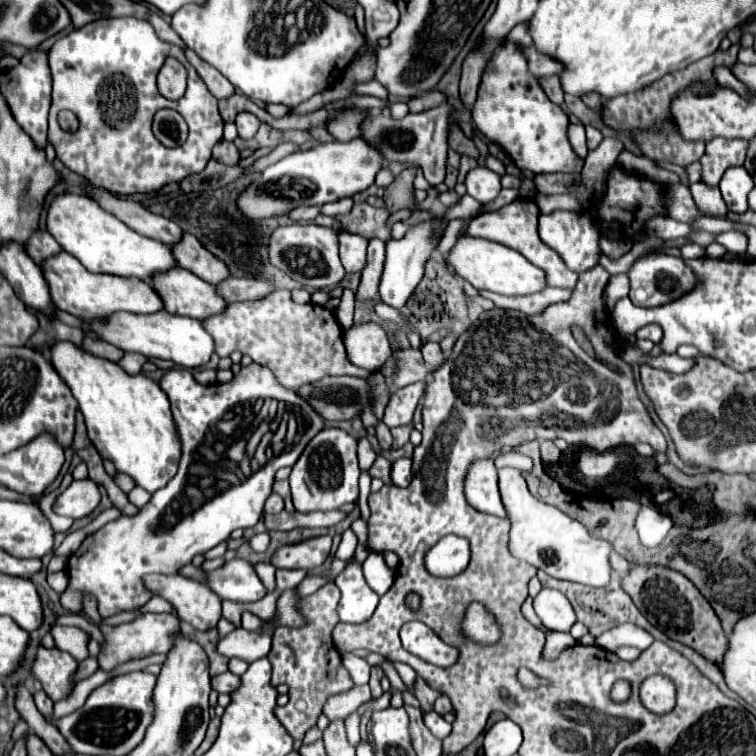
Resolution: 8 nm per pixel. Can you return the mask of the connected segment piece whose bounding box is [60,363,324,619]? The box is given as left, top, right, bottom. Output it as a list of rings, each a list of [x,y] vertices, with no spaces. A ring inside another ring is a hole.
[[[250,363],[242,367],[238,375],[230,383],[212,383],[200,385],[194,381],[188,369],[170,369],[160,379],[160,387],[168,395],[172,419],[176,423],[182,455],[178,463],[178,473],[166,487],[156,491],[152,499],[136,513],[122,515],[116,521],[110,521],[96,533],[88,535],[80,549],[68,559],[68,587],[60,595],[60,605],[70,613],[82,613],[82,595],[92,595],[98,601],[98,613],[106,619],[122,611],[138,611],[144,603],[154,595],[144,585],[144,575],[160,573],[160,575],[176,575],[184,565],[192,561],[194,555],[202,555],[218,543],[226,541],[234,529],[254,527],[264,515],[264,503],[272,493],[274,475],[280,467],[292,467],[308,441],[324,429],[324,419],[304,403],[296,391],[280,387],[270,369],[260,367],[258,363]],[[270,401],[276,403],[276,409],[270,409]],[[254,433],[252,447],[246,449],[246,459],[250,457],[250,473],[248,461],[234,457],[232,451],[240,441],[250,439]]]

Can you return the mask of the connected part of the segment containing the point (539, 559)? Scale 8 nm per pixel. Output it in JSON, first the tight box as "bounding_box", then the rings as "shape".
{"bounding_box":[498,467,612,587],"shape":[[[508,467],[506,469],[498,469],[498,489],[500,489],[502,505],[504,505],[504,509],[508,513],[508,521],[510,521],[510,543],[508,543],[508,549],[510,549],[510,553],[516,559],[522,559],[522,561],[530,563],[536,569],[542,569],[550,577],[556,577],[556,579],[576,581],[576,583],[592,585],[592,587],[606,587],[608,585],[608,579],[610,579],[610,561],[608,561],[608,555],[612,551],[612,547],[610,547],[608,541],[590,535],[580,521],[568,517],[560,509],[538,501],[528,491],[526,481],[524,481],[524,477],[522,477],[522,473],[518,469],[508,469]]]}

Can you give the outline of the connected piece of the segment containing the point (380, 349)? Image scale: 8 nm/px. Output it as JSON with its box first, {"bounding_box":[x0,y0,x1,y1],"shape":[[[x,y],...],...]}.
{"bounding_box":[344,321,392,373],"shape":[[[372,321],[354,325],[344,335],[344,341],[346,341],[346,353],[350,355],[350,363],[368,369],[370,373],[380,371],[386,359],[392,355],[384,329]]]}

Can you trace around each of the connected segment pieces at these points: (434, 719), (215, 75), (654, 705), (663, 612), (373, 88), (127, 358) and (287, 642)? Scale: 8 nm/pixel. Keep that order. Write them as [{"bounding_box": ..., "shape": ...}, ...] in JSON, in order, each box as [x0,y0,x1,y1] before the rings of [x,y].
[{"bounding_box":[424,711,452,739],"shape":[[[436,711],[424,713],[424,725],[426,725],[438,739],[444,739],[444,737],[450,733],[450,729],[452,729],[452,725],[446,723],[440,715],[436,715]]]},{"bounding_box":[184,49,234,99],"shape":[[[184,49],[184,53],[186,53],[188,61],[194,65],[194,69],[198,71],[198,75],[204,79],[204,83],[208,85],[208,89],[212,91],[212,95],[216,95],[218,99],[222,99],[222,97],[230,97],[234,93],[232,83],[218,69],[214,69],[210,63],[206,63],[204,59],[200,59],[190,49]]]},{"bounding_box":[640,675,674,713],"shape":[[[652,675],[648,677],[642,687],[640,687],[642,703],[656,713],[668,713],[674,705],[674,689],[668,677],[662,675]]]},{"bounding_box":[622,565,726,665],"shape":[[[632,565],[628,575],[622,577],[622,589],[630,595],[640,613],[654,627],[668,633],[670,639],[696,649],[718,665],[722,663],[726,651],[726,635],[720,627],[720,619],[716,617],[704,595],[700,595],[696,585],[680,571],[664,565]]]},{"bounding_box":[354,83,388,99],"shape":[[[362,83],[354,89],[358,95],[374,95],[374,97],[380,97],[380,99],[388,99],[388,91],[380,85],[380,83]]]},{"bounding_box":[120,353,148,373],"shape":[[[126,353],[124,357],[122,357],[122,361],[120,361],[120,365],[128,371],[128,373],[140,373],[140,369],[142,369],[142,365],[146,363],[148,359],[144,357],[144,355],[140,355],[140,353]]]},{"bounding_box":[268,583,354,739],"shape":[[[334,583],[324,585],[314,595],[298,601],[298,611],[306,621],[302,627],[278,627],[274,633],[272,649],[268,653],[268,661],[272,665],[271,685],[286,683],[290,697],[290,703],[286,707],[276,707],[276,717],[292,735],[292,739],[302,739],[306,731],[316,725],[330,695],[344,693],[354,685],[332,641],[332,629],[340,621],[336,613],[338,601],[338,587]]]}]

